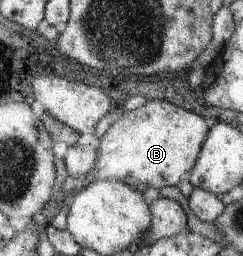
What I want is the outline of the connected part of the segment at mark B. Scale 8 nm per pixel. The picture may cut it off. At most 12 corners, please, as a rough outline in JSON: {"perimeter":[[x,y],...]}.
{"perimeter":[[164,99],[123,113],[84,179],[159,189],[195,165],[210,120]]}

